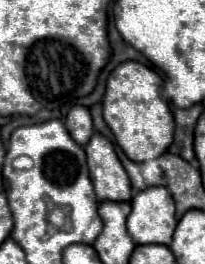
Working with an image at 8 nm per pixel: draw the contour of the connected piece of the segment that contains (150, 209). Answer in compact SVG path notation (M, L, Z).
M154 186L148 190L138 192L132 198L132 212L128 216L128 232L134 240L134 244L164 244L168 246L172 242L172 234L176 228L176 216L174 216L174 200L164 186Z

